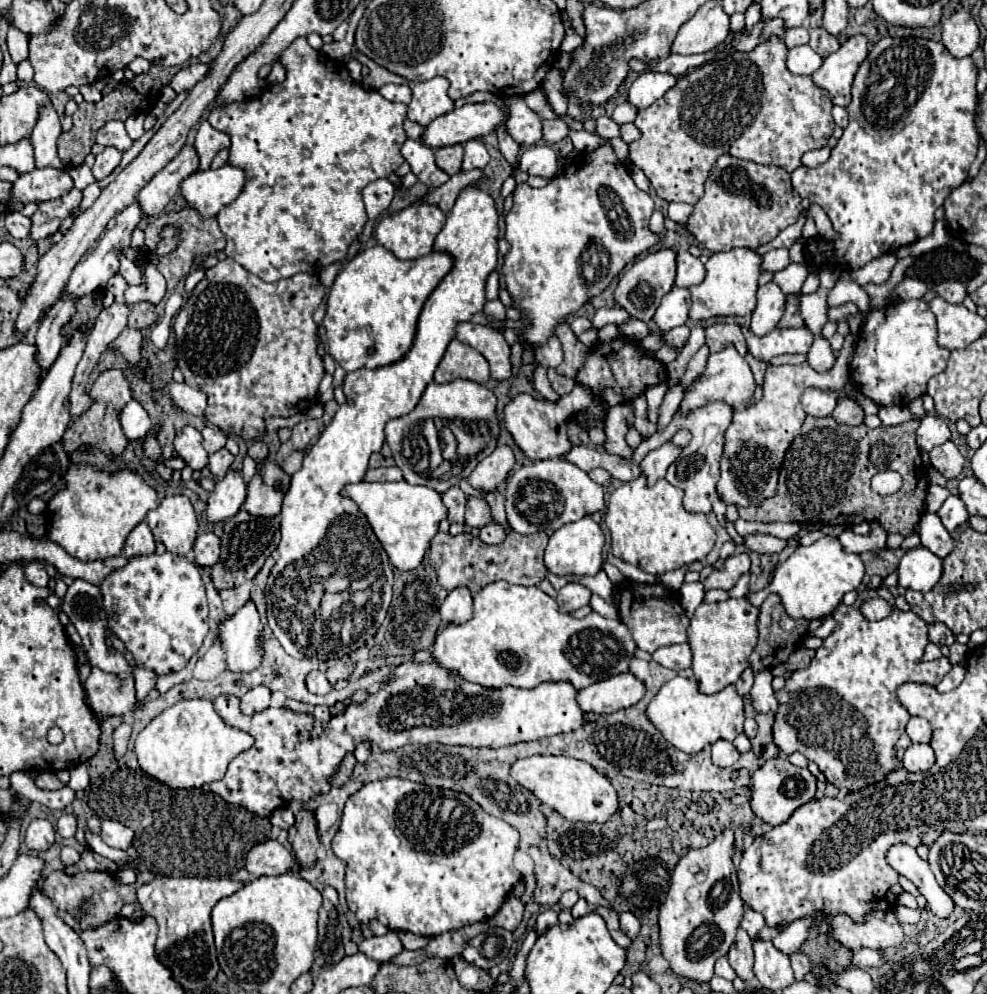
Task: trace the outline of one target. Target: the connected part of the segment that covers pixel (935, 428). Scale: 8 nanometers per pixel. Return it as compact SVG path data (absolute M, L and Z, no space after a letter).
M926 416L916 432L916 442L922 452L930 452L934 446L950 440L950 430L940 416Z

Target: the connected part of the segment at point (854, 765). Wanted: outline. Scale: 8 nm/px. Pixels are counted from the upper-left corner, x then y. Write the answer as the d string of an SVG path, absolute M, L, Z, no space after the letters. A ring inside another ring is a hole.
M880 586L876 590L862 590L852 606L840 604L834 612L834 618L840 622L840 628L822 642L812 664L806 670L792 672L784 688L776 692L778 712L774 714L772 736L780 752L784 752L786 756L790 756L792 752L804 754L822 770L830 784L838 786L840 790L856 792L884 780L900 766L894 744L904 734L910 714L896 700L896 688L902 682L942 682L952 664L948 658L938 658L932 662L922 660L924 648L928 644L928 624L914 612L898 610L894 606L894 596L886 586ZM870 598L886 600L892 606L892 612L882 620L864 618L860 606Z

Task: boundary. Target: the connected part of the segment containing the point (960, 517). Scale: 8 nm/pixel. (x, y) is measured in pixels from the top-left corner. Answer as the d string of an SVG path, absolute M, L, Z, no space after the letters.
M950 496L938 510L938 516L942 520L942 524L946 526L948 532L954 532L958 526L966 524L970 514L966 512L966 506L962 504L962 500L958 496Z

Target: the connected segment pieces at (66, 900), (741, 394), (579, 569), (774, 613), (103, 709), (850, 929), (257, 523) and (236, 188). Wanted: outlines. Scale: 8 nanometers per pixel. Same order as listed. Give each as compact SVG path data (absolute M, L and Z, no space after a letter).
M140 870L134 884L118 884L116 876L110 876L108 872L78 872L74 876L68 876L66 872L52 872L42 882L42 888L52 904L60 910L60 916L68 926L74 930L90 930L114 920L124 904L136 902L138 884L146 884L146 880L154 880L154 874L150 870Z
M724 348L720 352L712 352L706 360L706 368L704 372L692 382L692 386L686 390L684 400L678 406L678 412L688 414L700 406L706 406L710 402L724 402L728 404L732 410L740 410L750 406L752 402L752 394L754 394L756 382L752 376L752 370L748 366L748 362L736 352L736 348Z
M584 516L576 522L564 524L550 536L544 552L544 564L556 576L566 576L566 574L594 576L602 568L602 548L604 548L602 528L590 516Z
M770 594L760 606L760 614L758 614L758 644L756 644L754 652L750 654L750 666L754 668L754 672L760 672L766 666L778 666L778 664L786 662L788 656L800 646L800 642L806 640L806 636L808 636L808 622L790 618L782 608L780 598L776 594Z
M92 668L86 680L86 690L92 710L102 716L124 716L126 712L136 712L144 706L144 702L136 698L132 676L122 680L120 676Z
M870 912L862 924L850 920L850 916L832 916L830 918L830 934L846 948L860 950L860 948L874 948L884 950L890 946L904 944L904 930L898 924L894 912Z
M240 510L236 516L224 522L222 536L222 554L220 560L212 566L212 584L216 590L236 588L248 580L252 580L262 568L264 560L276 550L280 540L280 516L260 518L252 516L246 510Z
M226 164L218 170L198 170L186 176L180 190L190 208L194 208L202 218L212 218L240 194L244 182L244 170Z

